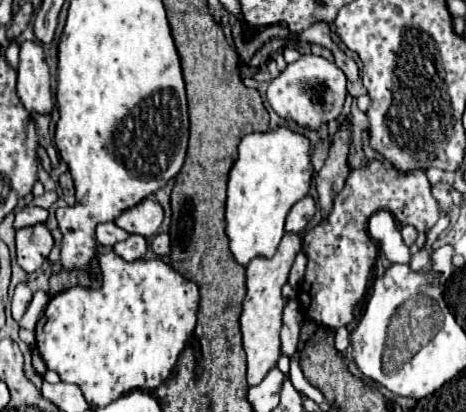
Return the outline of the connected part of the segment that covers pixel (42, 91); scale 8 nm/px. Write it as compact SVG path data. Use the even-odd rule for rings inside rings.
M23 41L17 67L17 93L25 109L51 113L51 75L45 51L37 41Z

